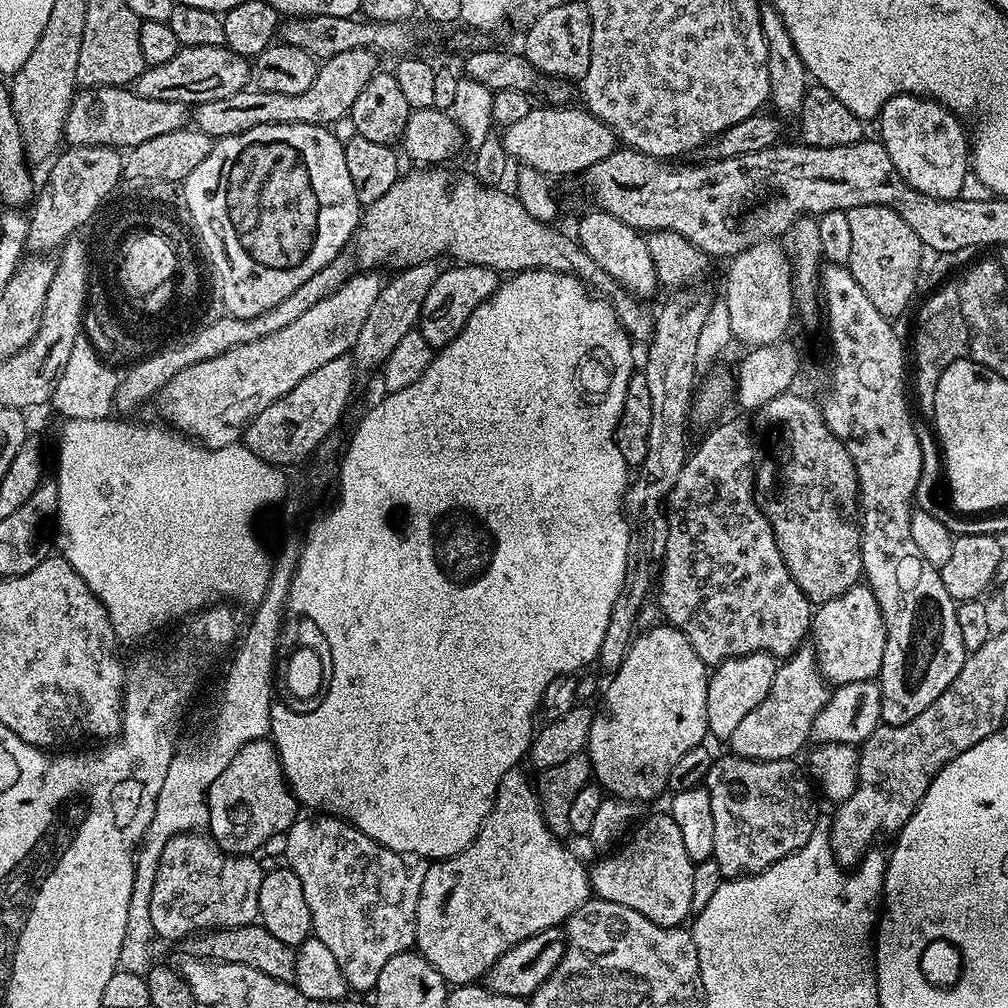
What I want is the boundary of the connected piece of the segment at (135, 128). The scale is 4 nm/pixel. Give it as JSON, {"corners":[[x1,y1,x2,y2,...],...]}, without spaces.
{"corners":[[128,86,119,88,84,88,77,91,64,123,64,138,69,145,106,144,120,150,137,148,150,138,170,134,185,127,190,120,189,105,142,97]]}

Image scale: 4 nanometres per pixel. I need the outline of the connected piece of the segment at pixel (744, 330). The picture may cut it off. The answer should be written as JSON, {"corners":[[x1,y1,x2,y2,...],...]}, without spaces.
{"corners":[[771,239,760,241,760,243,742,250,737,256,731,257,728,264,728,281,724,284,722,299,730,310,730,330,737,341,748,344,749,349,770,346,781,343,792,324,794,316,794,299,792,297,792,272,789,257,785,249,779,248,779,243]]}

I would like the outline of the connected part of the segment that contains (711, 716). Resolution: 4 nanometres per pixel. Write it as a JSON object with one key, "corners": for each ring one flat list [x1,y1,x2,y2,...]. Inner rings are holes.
{"corners":[[755,652,745,656,732,656,729,660,715,665,711,669,706,690,706,722,709,733,724,742,731,741,735,728,755,710,770,694,770,686,774,686,774,674,778,667,777,657,769,652]]}

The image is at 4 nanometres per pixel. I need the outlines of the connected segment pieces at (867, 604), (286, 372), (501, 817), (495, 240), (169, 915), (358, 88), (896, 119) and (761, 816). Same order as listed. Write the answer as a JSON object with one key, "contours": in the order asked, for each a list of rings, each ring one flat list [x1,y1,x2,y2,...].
{"contours":[[[867,583,856,584,846,590,846,594,819,605,812,617,810,640,813,640,816,664,829,685,876,680,886,650,886,626,882,610]],[[360,270,357,274,349,275,342,287,334,290,322,302,314,302,306,314,301,314,290,326,278,330,266,338,258,338,258,342,246,342,246,346,234,346,234,350,226,350,226,354,218,354,218,358,210,358,198,362,194,366,186,366,158,395,160,412,165,416,167,423,177,432,183,432,189,438,195,438,205,448,225,448,237,443,241,439,242,430,255,420,257,414,266,410,270,402,282,398,306,374,314,374,318,366,326,366,330,358,338,358,351,353,356,345,358,334,362,331,362,325,366,322,366,314,370,314,370,306,374,306,374,300,378,298,382,287,382,280,375,276,375,271]],[[519,767,511,768,500,780,500,785,496,787,496,801,492,803,490,814,482,822,482,826,478,830,474,842,470,842,470,846,466,846,466,850,462,850,458,854,448,857,446,860,429,863,428,873,422,882,422,890,418,898,418,910,416,911,416,943,414,948,452,986,479,981,483,977,484,971,492,966,502,953,510,950,510,946,514,946,518,942,522,942,539,932,545,932,547,928,555,928,563,925,564,921,567,920,568,916,578,906,585,904,590,899,590,885,588,883,589,869,586,867,586,864,584,868,583,862,564,845,561,837,555,836,548,829,540,813,540,799,536,797,536,789,533,781,530,779,530,776,528,780,527,774,520,771,521,769]],[[424,166,416,171,420,172,405,171,400,179,394,182,394,186,390,186,390,190,386,190,386,194,378,198,378,202,367,205,363,209,360,226,354,237,356,252,364,263,361,265,376,266,372,264,384,264,387,260,396,260,395,267,401,269,407,268,410,264,420,264,423,260,434,260,448,255,453,256,453,261,486,266,492,268,497,274,528,272,532,268,548,268,551,272,569,272,593,289,608,288,606,298,633,341,646,342,651,339,655,315,652,310,649,310,650,306,629,295,616,280,612,280,606,274,606,270,602,270,602,266,598,266,598,262,594,262,594,258,590,258,590,254,586,254,573,237,571,240,566,233,559,232,556,229,558,227,549,226,534,218,511,191,503,192,505,190,503,187,482,184,472,174,451,184,447,174,440,172,444,170,436,166]],[[180,832,161,850,157,877,150,895,151,925,161,940,183,941,185,936,214,928,246,926,259,917,258,890,265,869,251,855,224,853,208,834]],[[370,48,346,50,343,54,334,54,334,58,323,61,316,69,314,82,310,82,310,90,302,90,302,94,270,94,270,90,248,86,243,92,231,94,228,98,197,104,194,108,195,127,213,138,219,138,237,136,246,130,254,130,254,126,271,124,336,126,343,116,345,119,351,113,354,98,362,94,366,82,376,75,376,59,377,53]],[[895,96,882,106,879,124,878,139,905,182,935,200,959,197,963,179,970,172,970,136,960,125,961,117,926,96]],[[735,754,720,755,713,759,703,782,710,794,710,811,714,813,714,850,712,859,718,862,721,877,751,876,778,862,786,854,800,848,818,826,816,800,812,797,813,785,800,770,795,759,751,760]]]}

